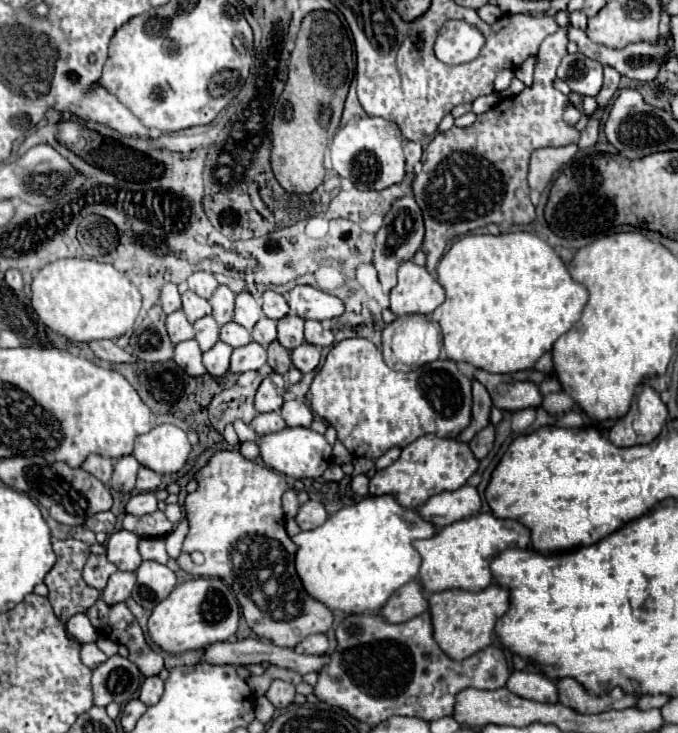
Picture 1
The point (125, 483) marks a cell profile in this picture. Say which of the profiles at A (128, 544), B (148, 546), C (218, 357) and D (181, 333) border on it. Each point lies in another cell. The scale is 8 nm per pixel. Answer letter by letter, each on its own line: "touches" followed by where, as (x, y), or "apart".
A: apart
B: apart
C: apart
D: apart

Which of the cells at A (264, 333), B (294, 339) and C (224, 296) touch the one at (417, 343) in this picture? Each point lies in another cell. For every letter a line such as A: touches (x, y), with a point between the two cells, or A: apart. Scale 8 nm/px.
A: apart
B: apart
C: apart

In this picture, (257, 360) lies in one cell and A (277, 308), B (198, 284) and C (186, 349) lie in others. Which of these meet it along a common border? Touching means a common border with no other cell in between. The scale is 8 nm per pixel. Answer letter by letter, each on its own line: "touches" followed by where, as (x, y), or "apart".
A: apart
B: apart
C: apart

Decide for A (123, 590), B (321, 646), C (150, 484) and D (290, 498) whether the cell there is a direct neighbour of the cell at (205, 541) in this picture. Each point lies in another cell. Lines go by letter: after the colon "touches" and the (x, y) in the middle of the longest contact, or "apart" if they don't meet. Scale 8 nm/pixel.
A: apart
B: touches (308, 636)
C: apart
D: touches (282, 504)

